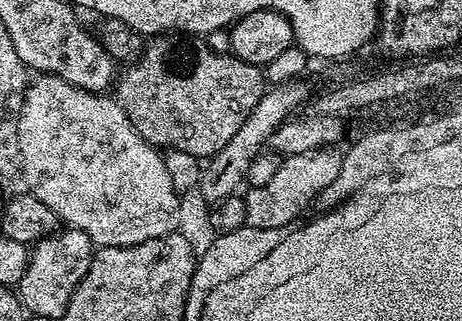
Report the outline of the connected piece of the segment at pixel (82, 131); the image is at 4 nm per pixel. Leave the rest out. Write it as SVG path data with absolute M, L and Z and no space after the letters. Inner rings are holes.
M38 74L37 77L27 85L26 96L20 120L18 121L18 139L20 140L20 170L26 173L26 182L29 193L35 194L67 227L84 232L94 242L95 247L103 246L135 246L144 240L152 240L156 236L164 236L171 233L178 225L178 205L180 194L174 190L172 177L165 166L165 157L149 142L145 142L136 132L136 128L130 122L130 118L123 110L122 105L113 97L102 92L85 90L82 86L74 86L68 80L64 80L55 74Z

